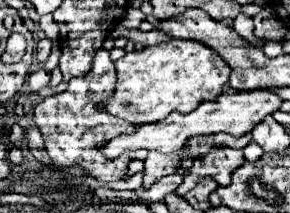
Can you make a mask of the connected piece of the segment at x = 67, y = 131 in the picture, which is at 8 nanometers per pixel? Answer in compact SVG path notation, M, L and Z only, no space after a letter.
M99 49L97 57L93 57L93 69L85 77L73 77L69 81L67 91L45 97L39 101L33 109L35 125L39 127L45 151L49 153L51 161L59 169L69 167L81 167L87 175L95 177L101 183L111 183L123 179L127 173L129 159L119 157L115 161L107 161L107 157L97 149L97 145L105 145L105 141L121 135L121 133L135 133L137 125L129 125L127 121L121 121L119 117L109 115L99 103L109 99L115 89L115 67L109 57L107 49Z

